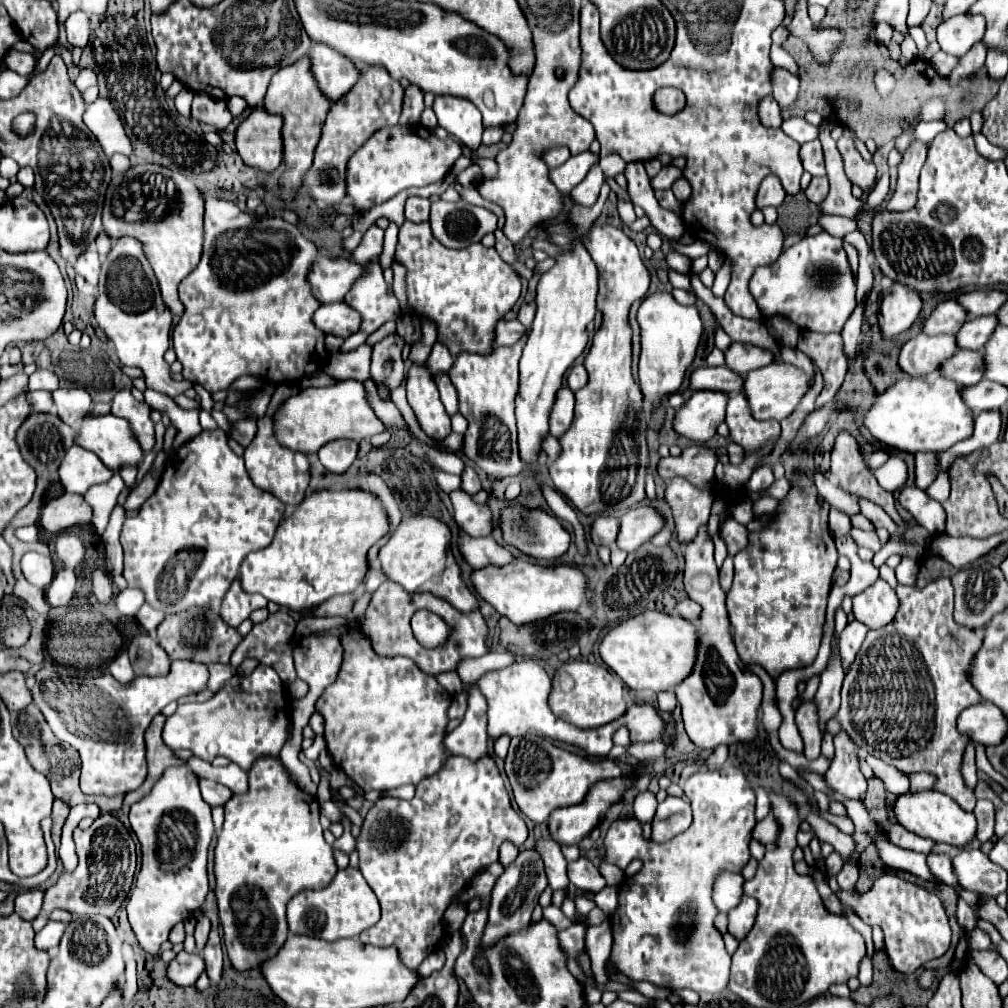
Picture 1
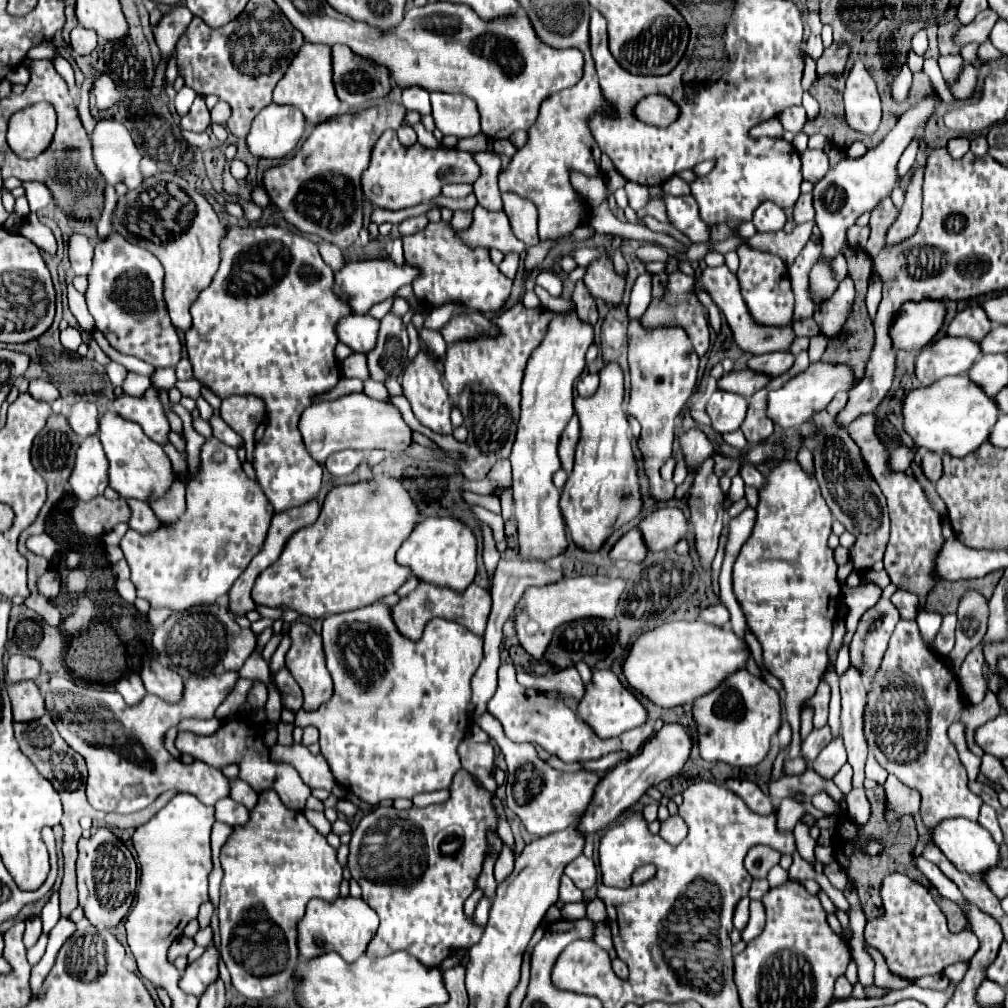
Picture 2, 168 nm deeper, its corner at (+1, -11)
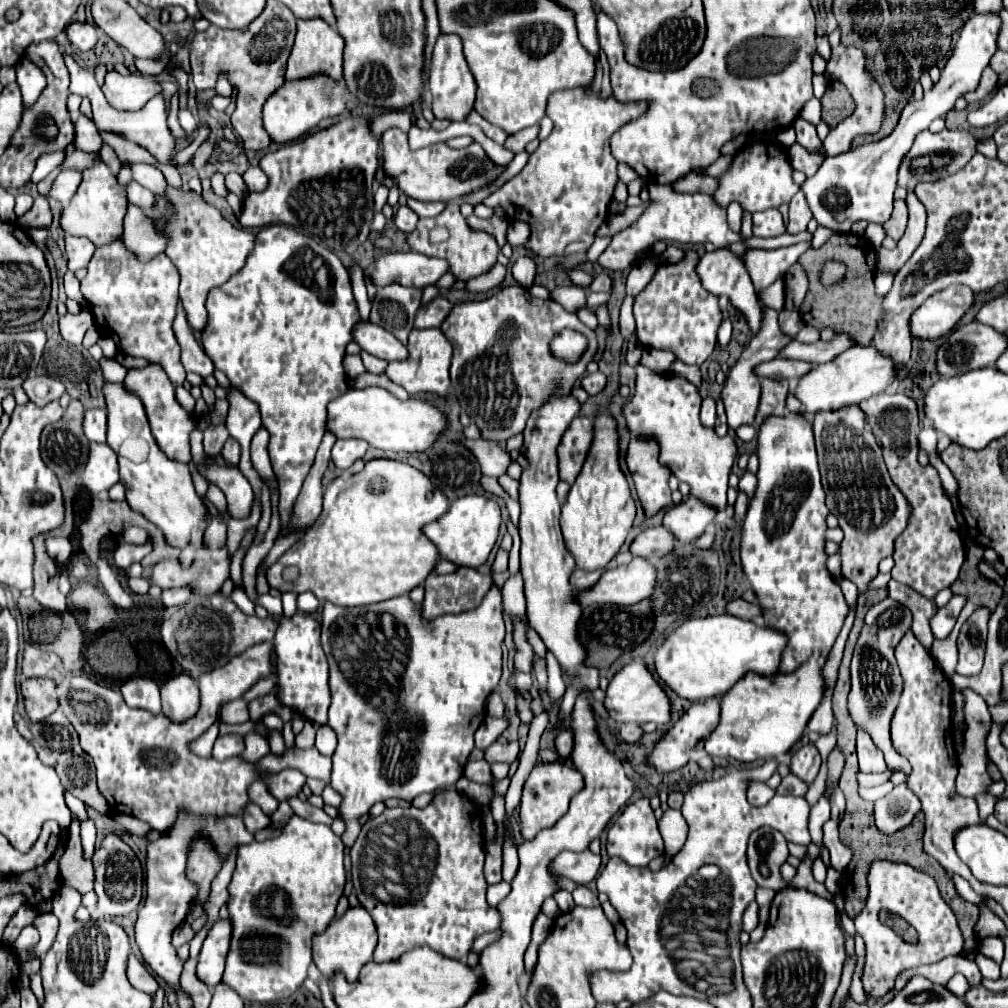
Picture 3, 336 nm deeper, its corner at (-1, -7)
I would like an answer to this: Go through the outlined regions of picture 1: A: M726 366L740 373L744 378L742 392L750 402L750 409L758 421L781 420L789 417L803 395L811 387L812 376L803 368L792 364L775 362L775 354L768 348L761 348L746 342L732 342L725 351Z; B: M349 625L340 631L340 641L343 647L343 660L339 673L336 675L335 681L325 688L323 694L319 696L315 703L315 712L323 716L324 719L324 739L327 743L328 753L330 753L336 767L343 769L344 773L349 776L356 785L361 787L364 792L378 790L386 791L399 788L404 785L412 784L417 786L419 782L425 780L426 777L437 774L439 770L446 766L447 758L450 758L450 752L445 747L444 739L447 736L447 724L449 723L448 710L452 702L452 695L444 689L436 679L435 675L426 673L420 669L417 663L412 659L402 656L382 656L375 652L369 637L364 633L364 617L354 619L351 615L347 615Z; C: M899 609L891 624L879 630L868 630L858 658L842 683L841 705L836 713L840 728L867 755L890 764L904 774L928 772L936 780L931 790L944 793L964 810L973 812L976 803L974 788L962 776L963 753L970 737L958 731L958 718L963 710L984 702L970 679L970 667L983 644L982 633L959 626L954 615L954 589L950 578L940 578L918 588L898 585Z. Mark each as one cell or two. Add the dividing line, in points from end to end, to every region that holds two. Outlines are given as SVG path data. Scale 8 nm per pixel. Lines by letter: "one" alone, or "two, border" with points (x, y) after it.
A: two, border (774, 362), (754, 368), (745, 378)
B: one
C: one

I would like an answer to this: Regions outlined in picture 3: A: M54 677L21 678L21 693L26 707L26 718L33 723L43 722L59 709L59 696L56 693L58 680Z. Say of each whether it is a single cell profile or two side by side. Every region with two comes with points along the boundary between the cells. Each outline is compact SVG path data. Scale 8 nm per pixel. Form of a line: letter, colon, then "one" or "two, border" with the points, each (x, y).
A: one

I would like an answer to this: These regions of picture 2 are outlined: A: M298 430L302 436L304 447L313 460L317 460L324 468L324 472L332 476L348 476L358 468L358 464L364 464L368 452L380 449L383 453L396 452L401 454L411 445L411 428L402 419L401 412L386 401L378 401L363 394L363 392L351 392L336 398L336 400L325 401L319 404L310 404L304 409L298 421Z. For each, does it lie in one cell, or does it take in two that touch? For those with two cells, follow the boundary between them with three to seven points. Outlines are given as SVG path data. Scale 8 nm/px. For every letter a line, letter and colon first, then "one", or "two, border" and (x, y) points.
A: two, border (366, 452), (351, 448), (334, 451), (324, 461), (323, 465)

